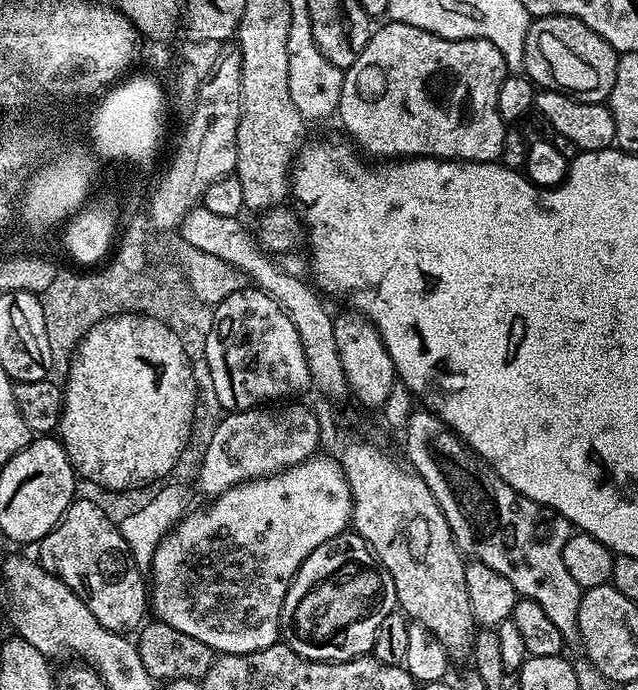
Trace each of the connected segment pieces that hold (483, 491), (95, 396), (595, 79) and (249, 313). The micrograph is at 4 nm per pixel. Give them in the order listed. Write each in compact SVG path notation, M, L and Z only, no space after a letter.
M413 411L406 427L408 434L408 458L411 471L420 476L430 486L430 494L438 502L442 514L456 539L456 546L465 557L480 560L490 570L498 570L510 586L523 599L538 602L542 610L560 633L566 638L577 635L578 606L582 589L570 573L566 571L566 562L562 562L562 550L566 542L574 535L574 526L565 516L555 512L546 504L539 504L526 498L521 492L516 492L498 475L491 464L487 464L479 453L469 448L467 444L444 422L435 411Z
M128 316L128 320L116 320L116 324L108 320L108 324L100 324L100 328L93 328L92 336L88 336L88 340L84 340L84 348L80 348L80 356L76 356L76 367L70 366L70 368L72 369L72 384L68 384L64 392L64 413L60 416L58 439L63 444L68 459L72 462L72 470L77 477L90 482L98 482L98 486L108 488L111 492L140 490L143 489L143 484L155 485L168 478L163 478L163 476L168 476L175 470L180 454L187 446L188 438L192 434L192 419L198 413L191 362L187 360L182 342L179 341L179 335L174 329L162 321L152 324L152 320L136 320L136 316Z
M542 16L528 26L524 72L537 89L567 92L575 100L603 104L612 95L618 53L590 26L573 16Z
M245 286L240 291L230 294L230 298L226 298L221 304L215 305L213 314L213 331L206 338L206 359L210 364L211 377L214 378L214 386L218 392L218 400L221 403L221 409L228 412L245 412L248 408L263 405L271 396L288 396L284 398L292 398L296 392L296 388L300 388L306 384L306 369L304 366L304 355L302 354L302 342L298 342L298 330L294 330L294 326L288 323L287 315L282 314L282 309L276 301L272 300L255 286Z

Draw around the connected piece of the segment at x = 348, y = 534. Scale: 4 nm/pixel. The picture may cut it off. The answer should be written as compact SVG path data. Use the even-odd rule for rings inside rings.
M355 530L339 532L334 538L322 542L318 550L302 562L292 579L292 585L284 599L280 611L280 635L283 643L293 648L306 660L323 660L325 662L343 662L354 660L358 656L371 653L374 646L374 634L386 614L397 611L398 594L390 574L380 564L376 553L369 548L365 540Z

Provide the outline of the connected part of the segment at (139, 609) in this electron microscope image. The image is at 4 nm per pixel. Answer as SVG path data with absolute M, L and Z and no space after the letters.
M73 499L55 528L39 541L39 548L39 565L70 586L70 590L74 590L74 594L86 602L90 614L94 614L94 618L98 618L106 630L132 634L145 623L144 608L146 612L150 604L145 573L134 562L117 521L106 518L106 514L102 514L94 502Z

